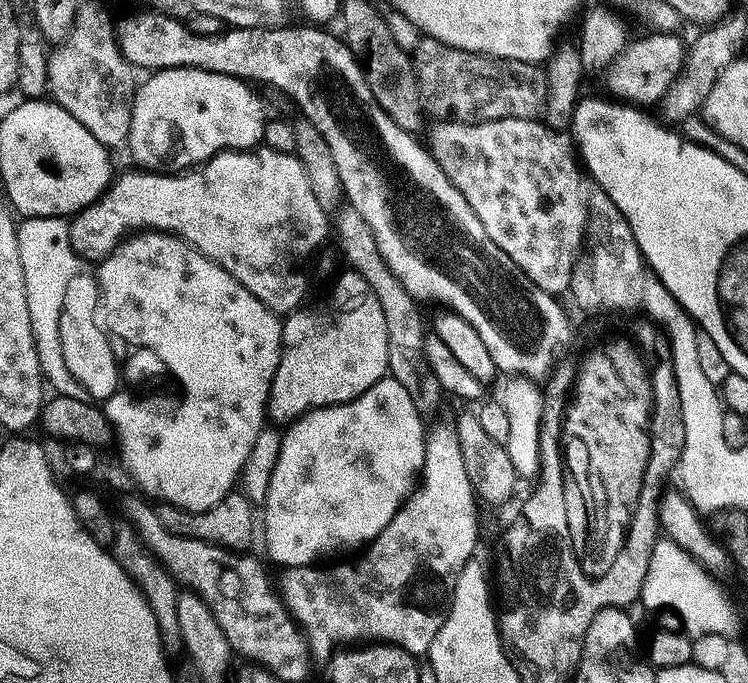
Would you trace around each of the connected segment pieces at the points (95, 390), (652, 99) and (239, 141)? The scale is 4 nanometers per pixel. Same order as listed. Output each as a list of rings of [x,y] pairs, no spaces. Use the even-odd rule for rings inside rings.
[[[95,277],[78,278],[67,295],[67,303],[62,312],[59,337],[62,340],[63,357],[67,369],[74,379],[82,385],[85,393],[97,403],[109,400],[118,389],[122,379],[114,352],[111,337],[96,326],[96,310],[99,304],[99,283]]]
[[[652,34],[649,40],[631,41],[607,69],[609,95],[634,106],[659,105],[686,63],[686,44],[684,48],[683,42],[672,35],[676,34]]]
[[[170,68],[164,71],[157,71],[149,75],[148,81],[139,85],[132,106],[132,138],[130,141],[130,153],[137,160],[141,169],[157,174],[167,173],[169,170],[192,170],[203,165],[213,154],[223,150],[252,150],[264,139],[265,120],[264,104],[256,97],[257,90],[251,83],[236,79],[232,76],[220,76],[218,73],[203,72],[201,69],[192,68]]]

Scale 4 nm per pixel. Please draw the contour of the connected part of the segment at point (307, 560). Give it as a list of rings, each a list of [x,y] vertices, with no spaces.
[[[391,378],[378,382],[378,386],[349,404],[317,408],[295,421],[283,433],[278,466],[274,478],[270,478],[268,501],[262,505],[269,558],[280,564],[281,569],[307,568],[327,561],[324,559],[335,552],[363,549],[379,538],[382,530],[394,522],[422,475],[426,443],[424,423],[425,417],[415,408],[405,387]]]

